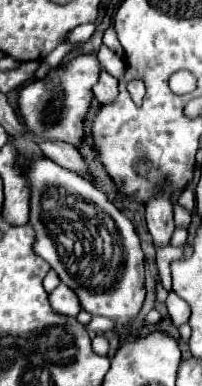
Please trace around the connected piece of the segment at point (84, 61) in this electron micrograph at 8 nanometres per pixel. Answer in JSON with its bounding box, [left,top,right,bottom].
[18,55,100,145]

